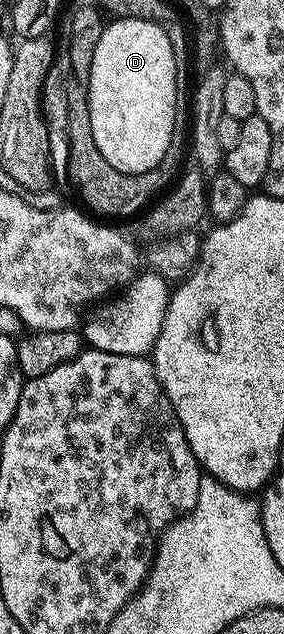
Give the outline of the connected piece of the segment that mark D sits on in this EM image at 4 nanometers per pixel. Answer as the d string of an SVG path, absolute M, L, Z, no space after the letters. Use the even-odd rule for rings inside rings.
M139 17L137 19L117 19L107 22L102 28L102 36L96 45L96 53L92 57L90 70L90 120L92 121L92 137L96 137L96 149L104 153L104 161L112 165L123 176L142 175L145 171L153 171L158 163L170 151L170 142L174 139L174 126L178 123L178 59L174 42L168 37L165 26L154 23L150 19Z

